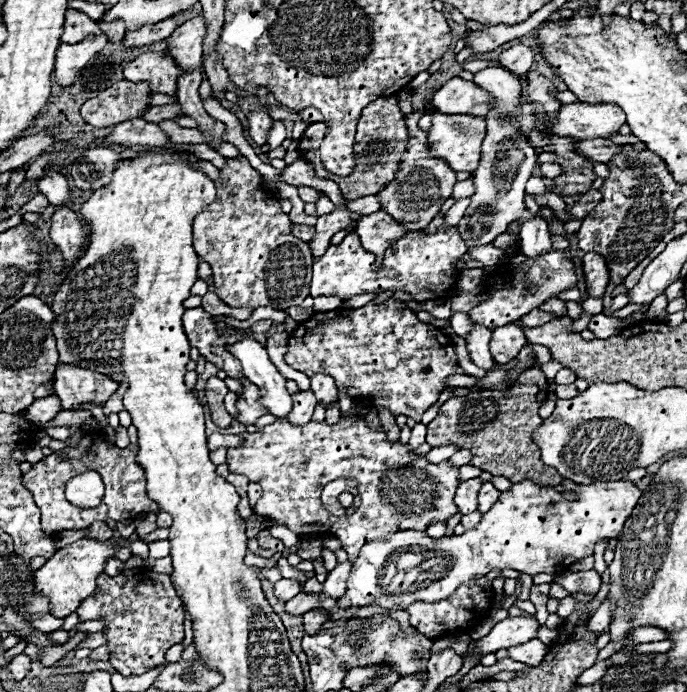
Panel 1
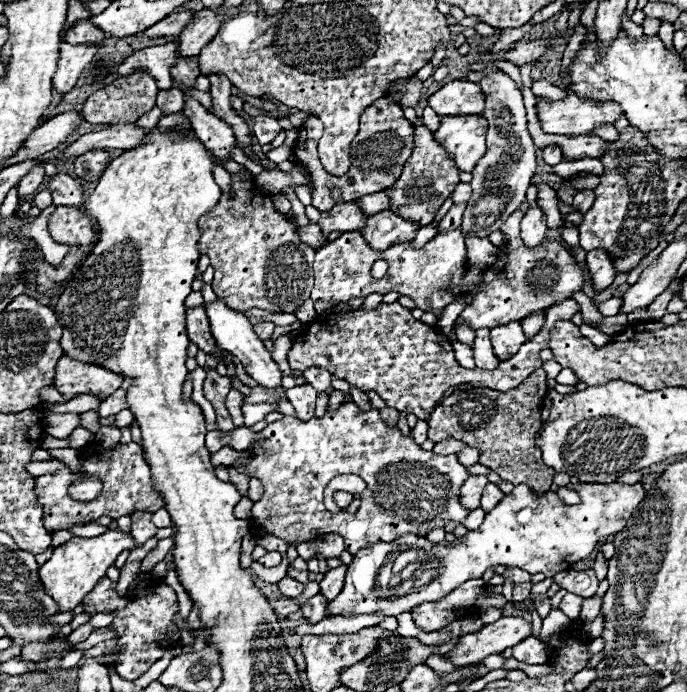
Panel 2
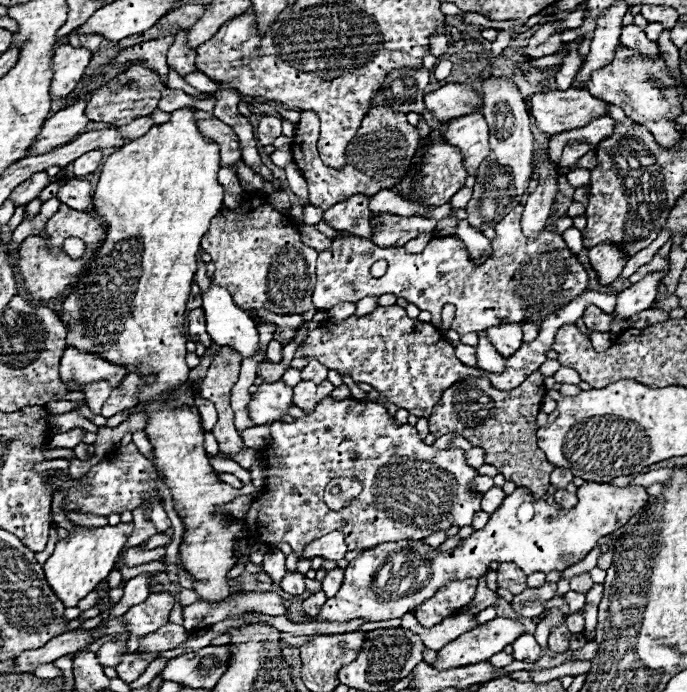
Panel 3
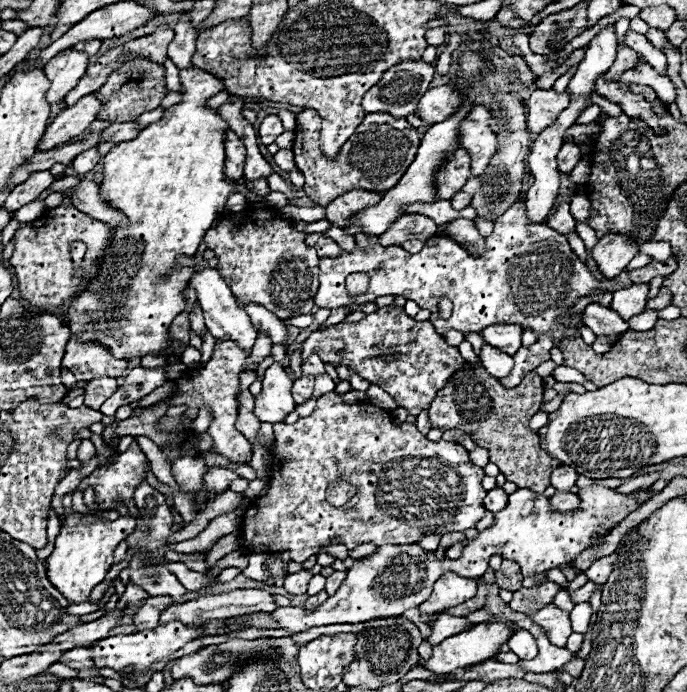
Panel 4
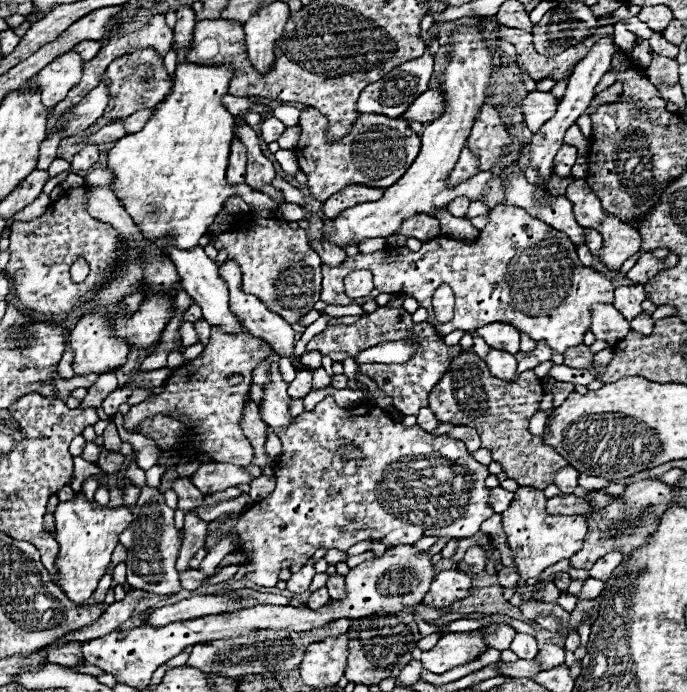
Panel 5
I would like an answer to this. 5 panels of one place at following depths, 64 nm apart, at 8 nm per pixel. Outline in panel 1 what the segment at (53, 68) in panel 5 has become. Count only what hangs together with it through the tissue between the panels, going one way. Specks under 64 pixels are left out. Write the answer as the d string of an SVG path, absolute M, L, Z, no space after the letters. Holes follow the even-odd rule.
M102 34L102 36L90 36L78 44L60 44L54 68L58 86L60 88L70 86L72 80L76 78L76 72L80 72L80 68L84 68L84 64L88 64L92 56L106 46L106 42L108 36Z

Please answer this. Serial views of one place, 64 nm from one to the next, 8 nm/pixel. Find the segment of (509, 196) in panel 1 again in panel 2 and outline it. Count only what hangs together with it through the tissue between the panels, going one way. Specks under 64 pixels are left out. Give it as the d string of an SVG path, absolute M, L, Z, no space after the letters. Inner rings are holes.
M496 70L482 78L478 84L486 96L486 108L482 116L490 122L486 134L488 152L484 158L480 158L472 172L474 194L466 206L462 230L480 238L488 238L494 230L500 230L504 220L516 208L522 206L526 188L530 186L530 178L536 172L536 146L528 132L528 118L522 102L522 92L514 84L514 80L502 70Z

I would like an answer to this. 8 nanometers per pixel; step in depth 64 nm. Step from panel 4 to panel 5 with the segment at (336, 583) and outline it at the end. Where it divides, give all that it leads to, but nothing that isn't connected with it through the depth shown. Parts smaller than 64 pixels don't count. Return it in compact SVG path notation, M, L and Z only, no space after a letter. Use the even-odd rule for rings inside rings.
M332 574L328 584L326 584L328 592L330 592L330 598L334 600L342 600L346 596L346 586L344 586L344 576L342 574Z

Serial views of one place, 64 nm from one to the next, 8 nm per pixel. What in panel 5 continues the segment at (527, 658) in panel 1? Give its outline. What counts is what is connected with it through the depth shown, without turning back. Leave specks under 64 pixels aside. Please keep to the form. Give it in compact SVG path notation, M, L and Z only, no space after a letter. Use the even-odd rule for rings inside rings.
M516 634L512 644L510 644L510 650L516 652L518 658L534 658L538 654L538 642L534 636Z

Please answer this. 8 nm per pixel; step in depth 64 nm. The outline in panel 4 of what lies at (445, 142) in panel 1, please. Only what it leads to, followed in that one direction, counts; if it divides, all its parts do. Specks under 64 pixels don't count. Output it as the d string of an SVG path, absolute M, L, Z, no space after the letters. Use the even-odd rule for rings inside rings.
M476 106L460 126L460 146L472 158L472 174L478 176L498 148L498 138L490 128L490 110Z

